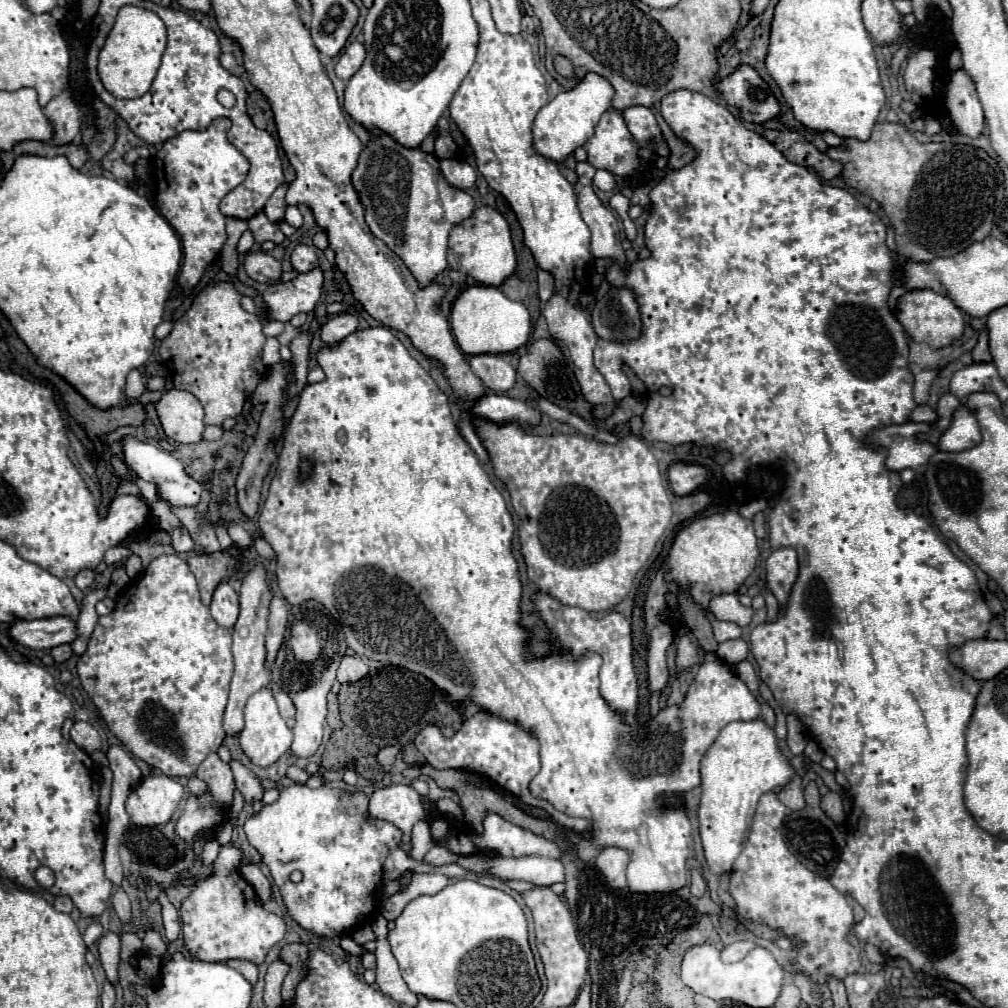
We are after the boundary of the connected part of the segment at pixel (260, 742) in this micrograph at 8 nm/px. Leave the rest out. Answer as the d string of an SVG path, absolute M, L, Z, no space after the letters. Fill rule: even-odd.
M262 688L260 692L256 692L248 698L248 704L244 708L244 720L246 720L246 724L244 724L244 730L240 732L240 748L250 758L252 764L256 764L260 768L268 768L284 752L290 750L294 736L292 736L292 730L282 720L282 716L278 714L278 708L276 708L276 702L272 698L270 688Z

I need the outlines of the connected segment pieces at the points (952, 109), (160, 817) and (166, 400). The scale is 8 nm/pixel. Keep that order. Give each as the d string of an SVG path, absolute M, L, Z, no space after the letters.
M958 68L950 76L946 90L946 108L954 126L970 138L978 138L984 132L984 108L978 100L976 84L964 68Z
M154 772L146 776L134 792L130 792L126 812L138 826L160 826L174 816L182 798L184 788L178 780Z
M170 388L156 402L156 412L168 438L182 444L202 440L204 410L194 394Z

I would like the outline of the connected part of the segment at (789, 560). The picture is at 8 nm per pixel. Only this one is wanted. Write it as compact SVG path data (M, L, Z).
M778 548L770 554L766 562L768 588L776 596L780 610L786 610L792 586L798 578L798 570L800 570L800 564L794 548Z

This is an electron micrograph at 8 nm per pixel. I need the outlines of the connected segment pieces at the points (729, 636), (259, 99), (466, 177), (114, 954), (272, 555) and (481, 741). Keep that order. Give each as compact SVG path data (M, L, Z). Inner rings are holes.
M706 612L706 616L710 618L714 636L719 644L741 637L741 628L737 624L716 620L714 616L708 614L708 612Z
M254 90L252 94L248 94L248 114L252 118L254 124L258 124L260 130L266 130L270 134L274 134L274 118L272 118L272 110L266 102L266 98Z
M458 158L440 160L440 170L442 176L448 180L448 184L460 190L468 190L476 182L476 170L466 160L458 160Z
M106 932L98 940L98 952L100 952L100 962L106 970L106 978L116 988L118 986L116 968L118 968L118 962L120 962L120 936L114 934L114 932Z
M258 538L256 544L254 544L254 548L256 548L256 552L258 552L262 558L266 558L266 560L276 560L276 552L272 550L272 546L270 546L264 538Z
M480 710L472 718L468 718L452 738L446 738L436 724L428 724L426 728L422 728L418 732L414 744L424 754L426 762L434 768L456 768L456 770L472 770L472 772L484 774L484 776L492 778L494 782L498 782L502 788L516 794L524 804L544 808L554 818L554 822L558 822L560 826L576 830L576 832L584 832L590 828L590 820L570 818L564 812L558 812L546 800L534 798L530 794L528 784L530 784L532 776L536 776L540 770L540 754L538 754L540 744L538 744L538 738L532 732L520 728L520 724L502 720L492 712Z

